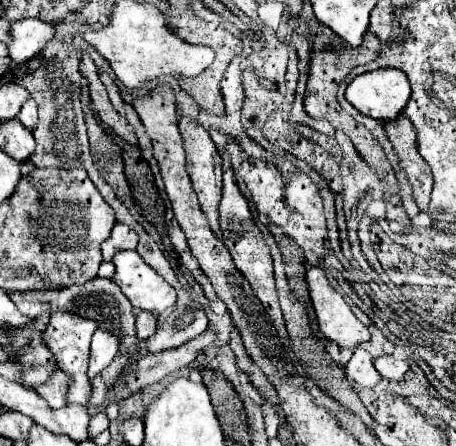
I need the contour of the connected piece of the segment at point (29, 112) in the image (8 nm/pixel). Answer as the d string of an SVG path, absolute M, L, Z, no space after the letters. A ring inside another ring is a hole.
M33 99L25 101L25 105L21 107L21 113L17 117L27 129L33 129L37 125L37 103Z

